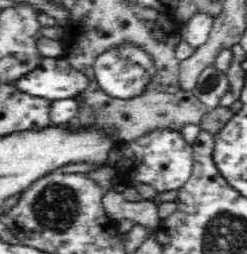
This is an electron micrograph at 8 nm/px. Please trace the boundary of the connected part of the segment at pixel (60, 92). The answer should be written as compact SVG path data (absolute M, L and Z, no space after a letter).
M45 57L40 67L21 77L17 87L33 97L54 101L82 95L89 87L89 80L86 74L72 68L62 57Z

